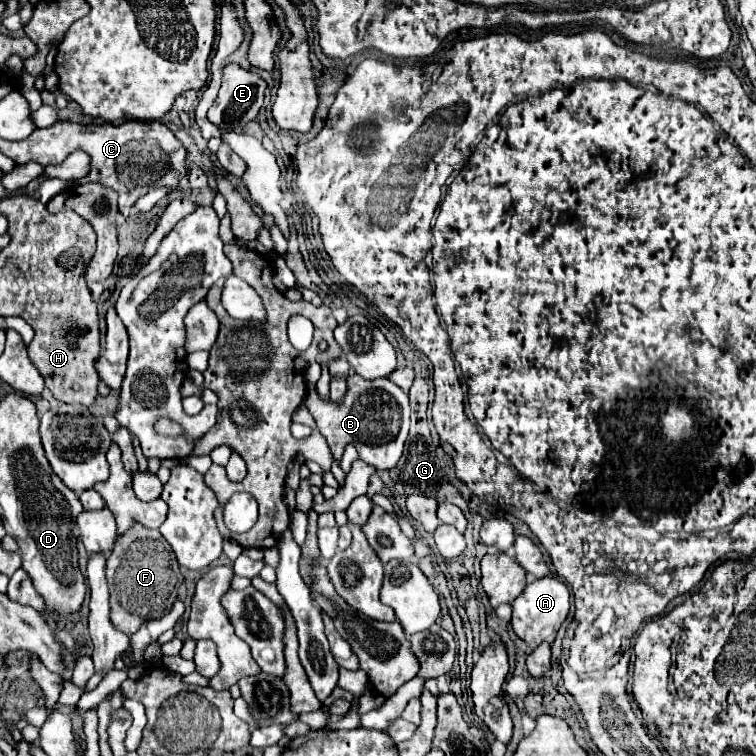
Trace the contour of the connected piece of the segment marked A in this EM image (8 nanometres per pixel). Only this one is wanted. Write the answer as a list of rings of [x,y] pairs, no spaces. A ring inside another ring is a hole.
[[[549,575],[549,577],[543,577],[543,579],[537,579],[537,581],[529,583],[525,587],[523,595],[519,595],[519,599],[515,599],[511,605],[513,605],[511,627],[513,627],[515,635],[519,639],[523,639],[527,645],[539,647],[543,641],[553,643],[555,637],[557,637],[559,627],[567,619],[567,613],[569,613],[569,589],[557,577]]]

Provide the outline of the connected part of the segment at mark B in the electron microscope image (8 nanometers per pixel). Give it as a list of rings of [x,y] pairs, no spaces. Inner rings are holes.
[[[349,375],[347,391],[341,401],[321,399],[317,387],[311,387],[305,405],[313,415],[317,429],[327,439],[335,461],[339,461],[339,445],[353,445],[359,451],[359,457],[377,469],[389,471],[397,465],[409,435],[409,397],[389,379],[367,381],[359,375]]]

